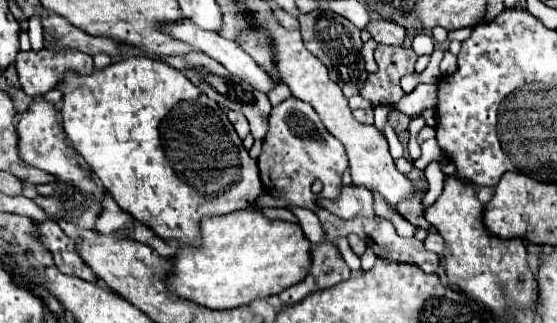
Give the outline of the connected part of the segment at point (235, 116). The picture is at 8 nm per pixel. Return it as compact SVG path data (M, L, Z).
M229 111L227 117L229 117L229 121L233 123L239 139L245 139L245 137L249 135L249 123L247 123L247 119L245 119L241 113L237 113L237 111Z

